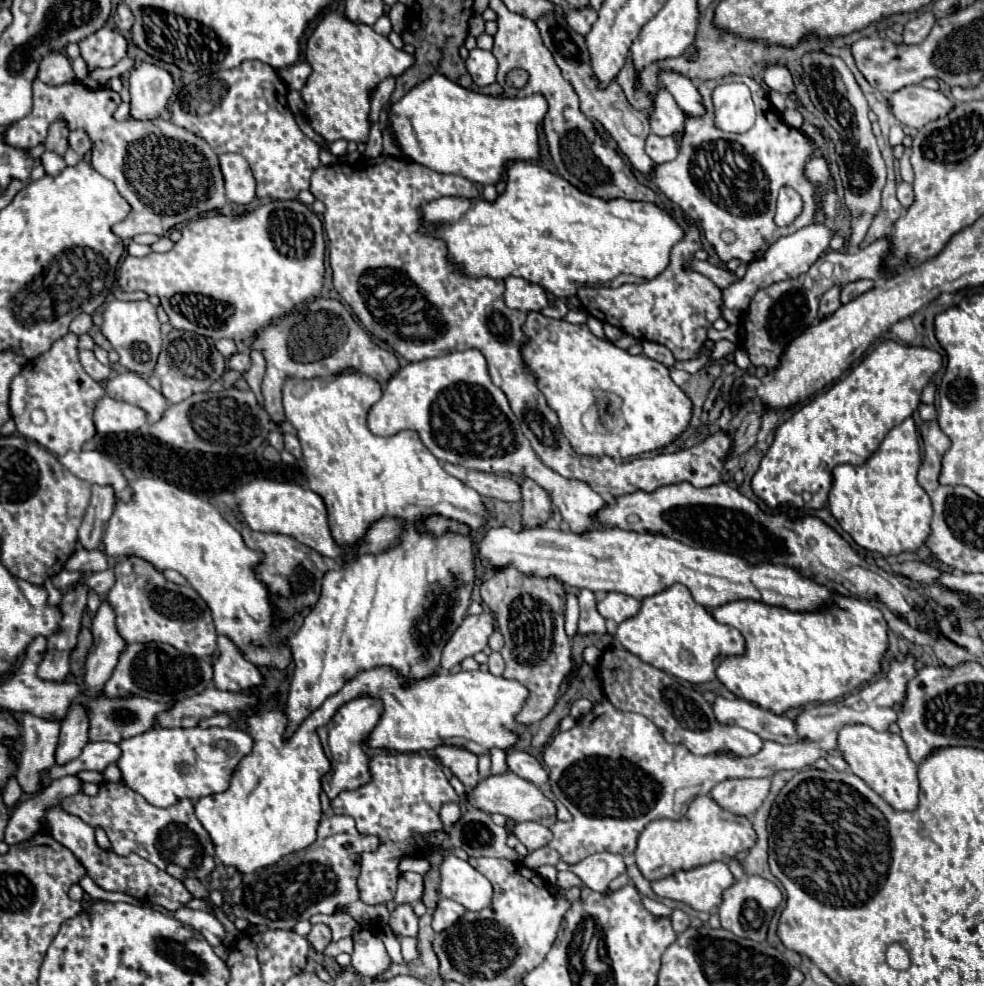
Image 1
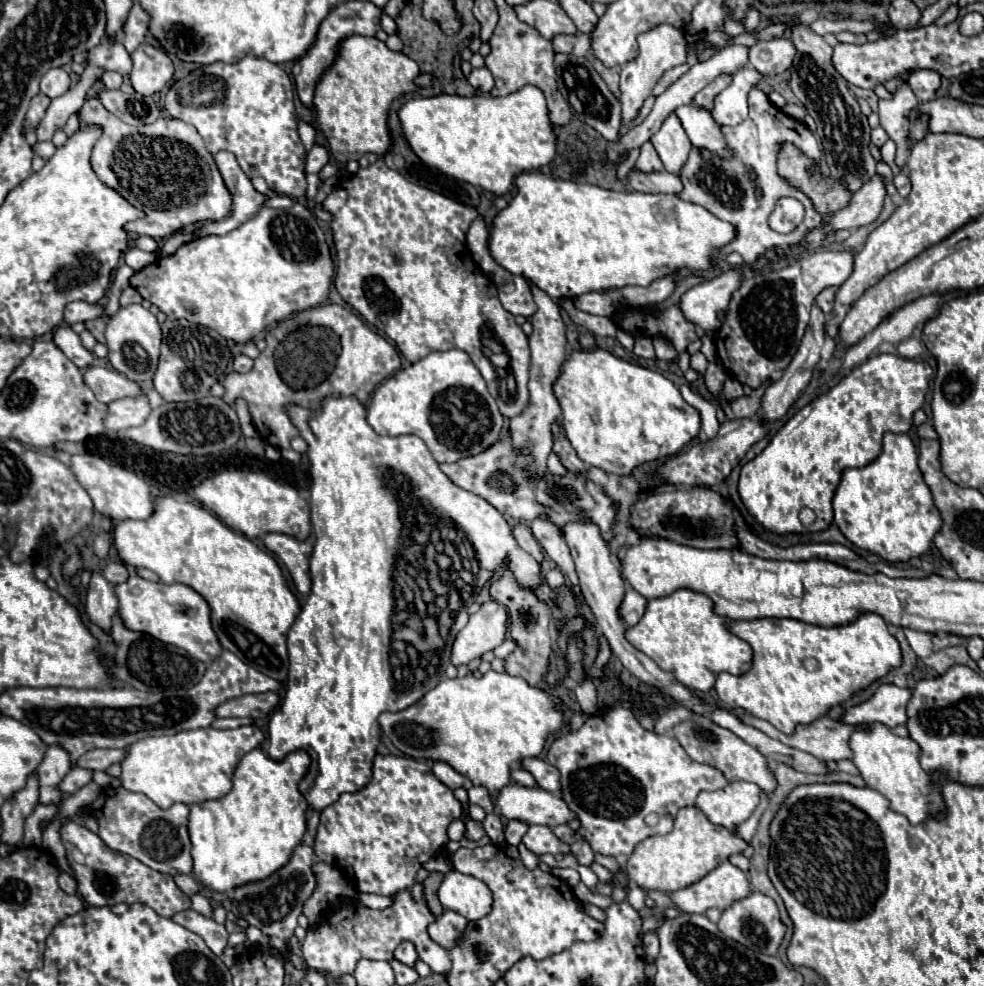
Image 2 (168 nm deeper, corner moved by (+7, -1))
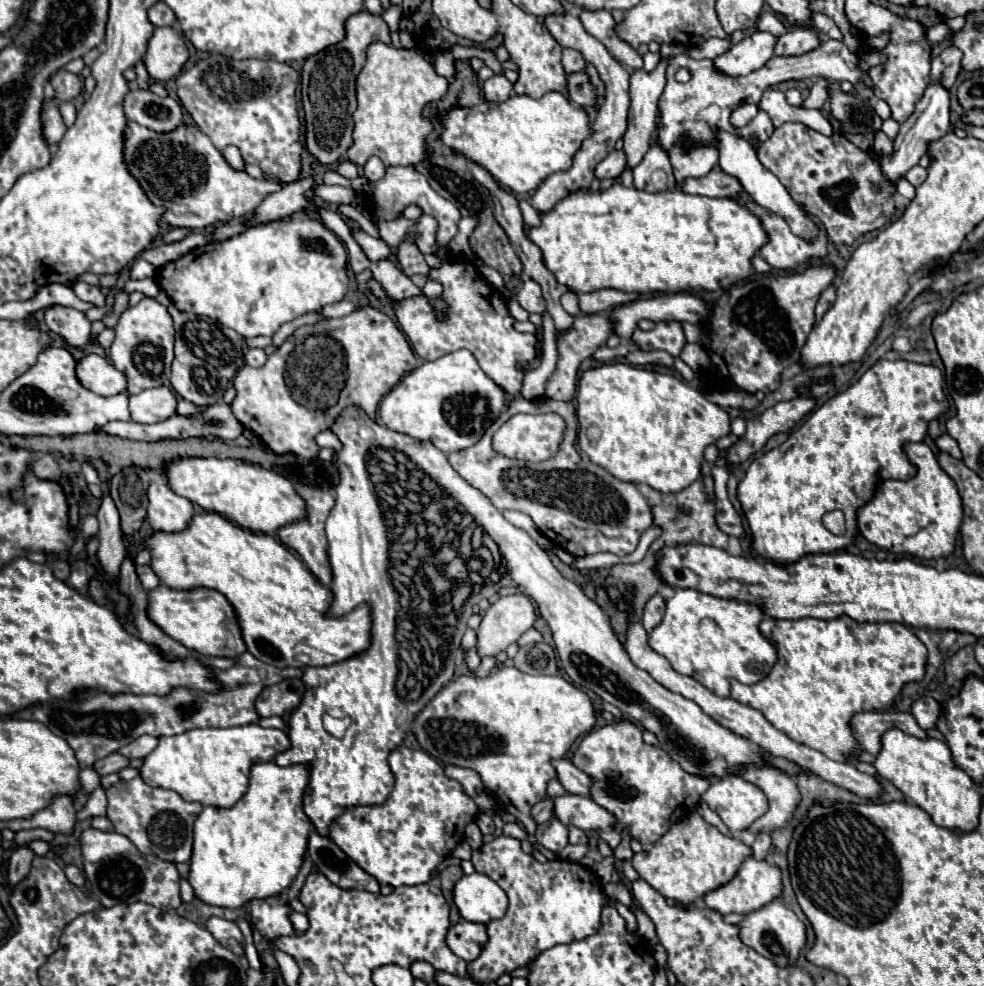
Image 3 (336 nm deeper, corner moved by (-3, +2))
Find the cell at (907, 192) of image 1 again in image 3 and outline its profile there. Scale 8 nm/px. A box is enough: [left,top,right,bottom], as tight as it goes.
[904,166,926,186]

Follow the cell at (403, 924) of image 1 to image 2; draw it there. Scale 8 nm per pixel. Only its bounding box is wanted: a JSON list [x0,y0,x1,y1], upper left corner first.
[394,941,418,965]

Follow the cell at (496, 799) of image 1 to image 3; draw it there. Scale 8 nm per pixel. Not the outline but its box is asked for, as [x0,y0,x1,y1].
[554,794,616,832]

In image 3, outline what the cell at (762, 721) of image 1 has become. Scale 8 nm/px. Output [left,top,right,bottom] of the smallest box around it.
[852,712,928,754]

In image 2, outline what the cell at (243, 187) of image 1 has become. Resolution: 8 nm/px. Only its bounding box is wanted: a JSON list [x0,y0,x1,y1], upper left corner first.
[214,151,266,231]

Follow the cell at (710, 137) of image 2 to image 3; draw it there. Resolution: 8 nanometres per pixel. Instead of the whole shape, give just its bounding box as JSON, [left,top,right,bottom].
[718,132,818,242]

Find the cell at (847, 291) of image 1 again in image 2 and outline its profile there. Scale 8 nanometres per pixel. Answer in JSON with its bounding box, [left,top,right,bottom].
[816,287,838,315]

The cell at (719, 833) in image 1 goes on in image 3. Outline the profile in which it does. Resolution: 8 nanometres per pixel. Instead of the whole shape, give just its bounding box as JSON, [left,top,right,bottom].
[632,812,752,906]

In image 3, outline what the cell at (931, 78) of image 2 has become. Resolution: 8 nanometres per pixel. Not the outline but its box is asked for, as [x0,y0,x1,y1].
[932,46,962,88]

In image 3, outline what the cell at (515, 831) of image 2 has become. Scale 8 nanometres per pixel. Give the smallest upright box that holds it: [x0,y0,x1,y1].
[532,798,554,824]

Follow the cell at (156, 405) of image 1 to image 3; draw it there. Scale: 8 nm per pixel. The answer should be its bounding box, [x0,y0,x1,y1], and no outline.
[76,354,126,396]

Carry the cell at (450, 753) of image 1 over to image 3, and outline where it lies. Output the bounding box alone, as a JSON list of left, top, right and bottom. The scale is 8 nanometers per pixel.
[444,766,484,798]

